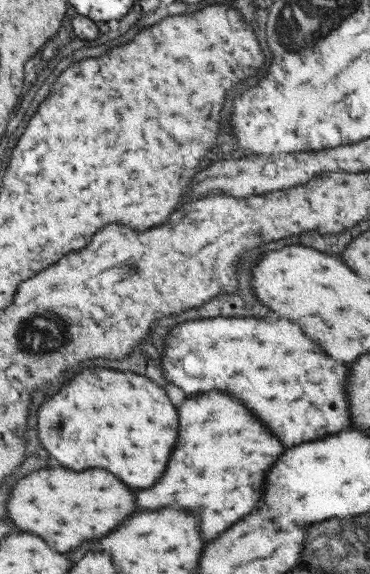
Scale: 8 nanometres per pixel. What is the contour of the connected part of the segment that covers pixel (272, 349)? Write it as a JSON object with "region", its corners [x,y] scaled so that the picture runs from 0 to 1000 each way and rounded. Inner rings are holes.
{"region":[[[581,552],[505,559],[495,566],[468,570],[451,591],[446,622],[430,638],[441,639],[443,657],[451,653],[462,667],[489,674],[505,685],[505,692],[570,678],[603,681],[603,671],[614,685],[630,685],[641,692],[651,688],[657,702],[678,709],[776,779],[846,765],[873,765],[878,758],[905,758],[911,751],[949,744],[938,688],[943,632],[895,625],[868,605],[857,605],[857,598],[846,598],[846,591],[824,577],[781,563],[770,552],[754,552],[738,563],[689,552]]]}

